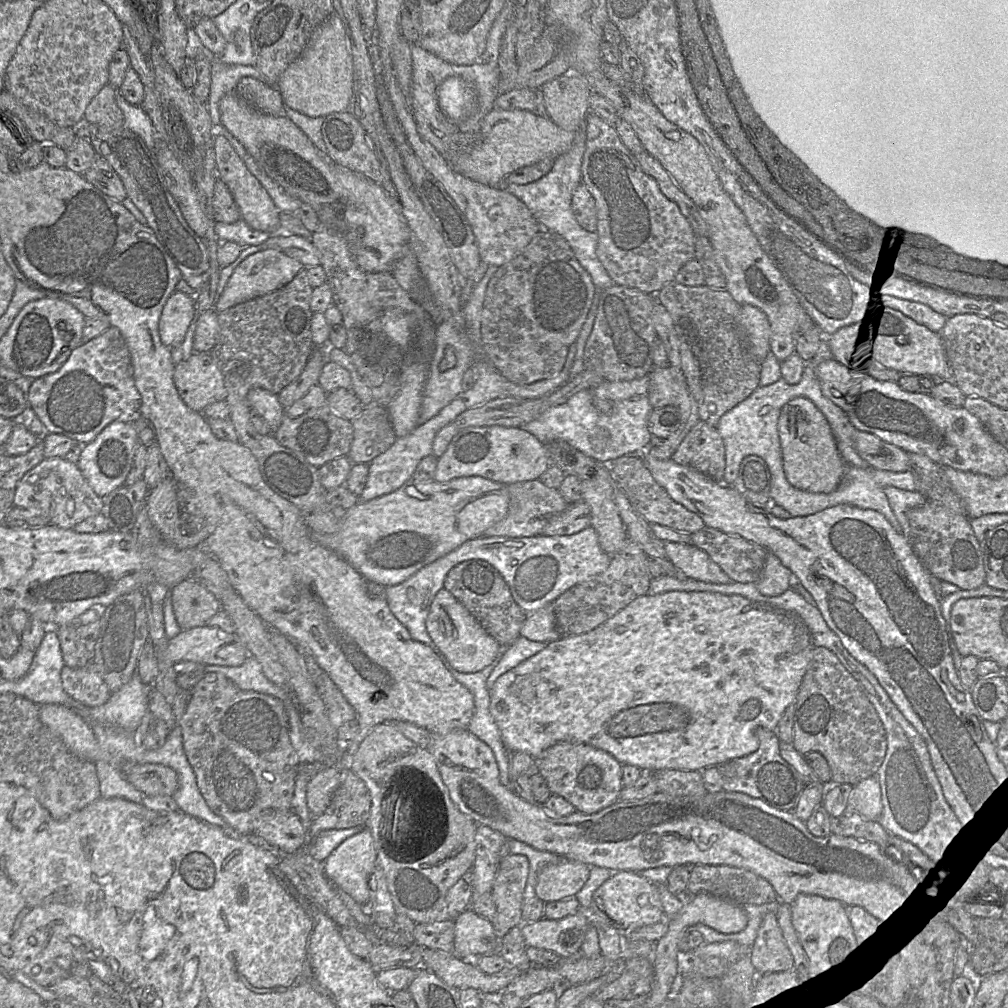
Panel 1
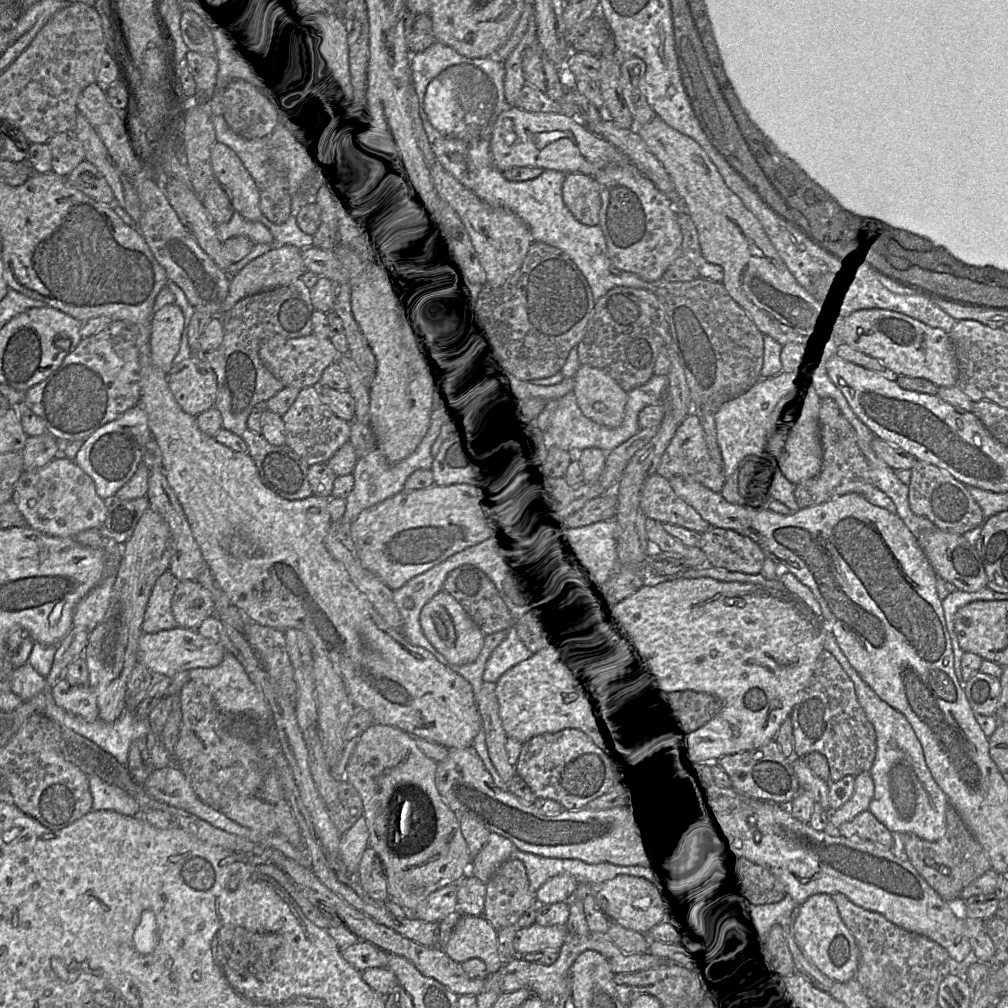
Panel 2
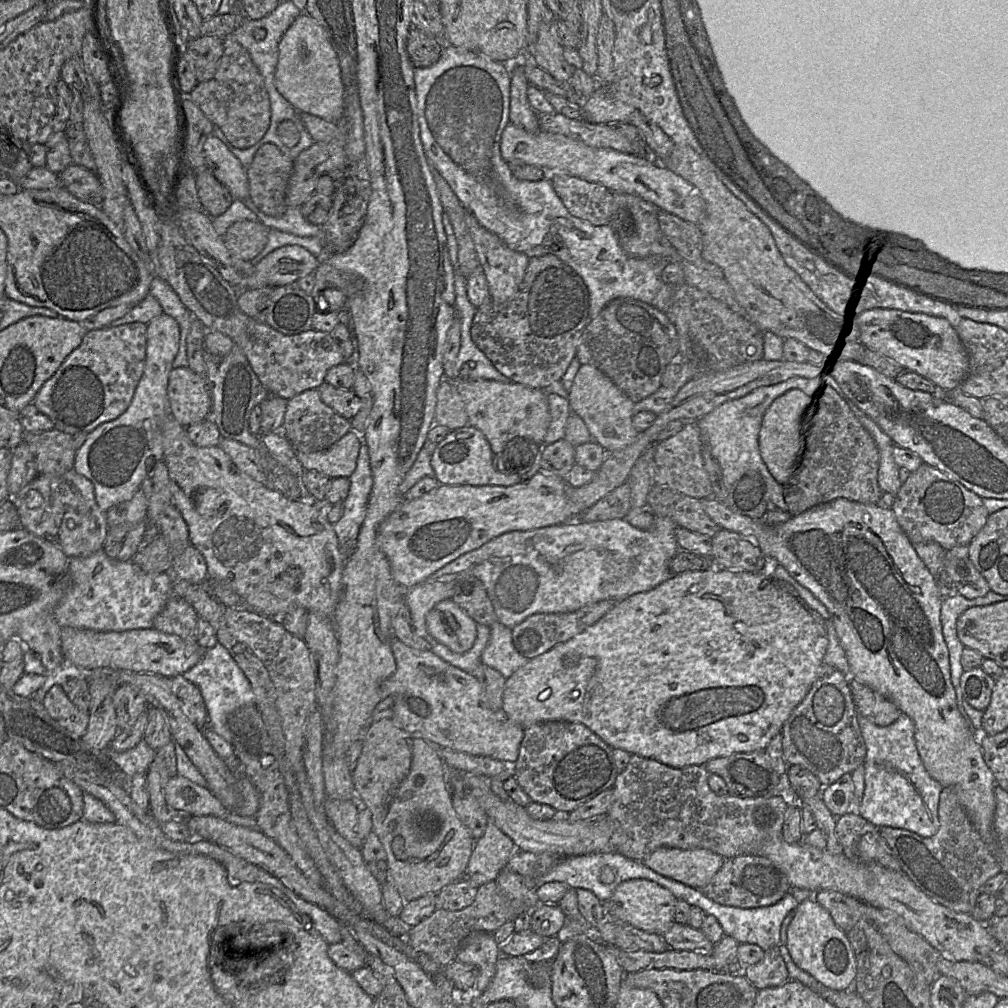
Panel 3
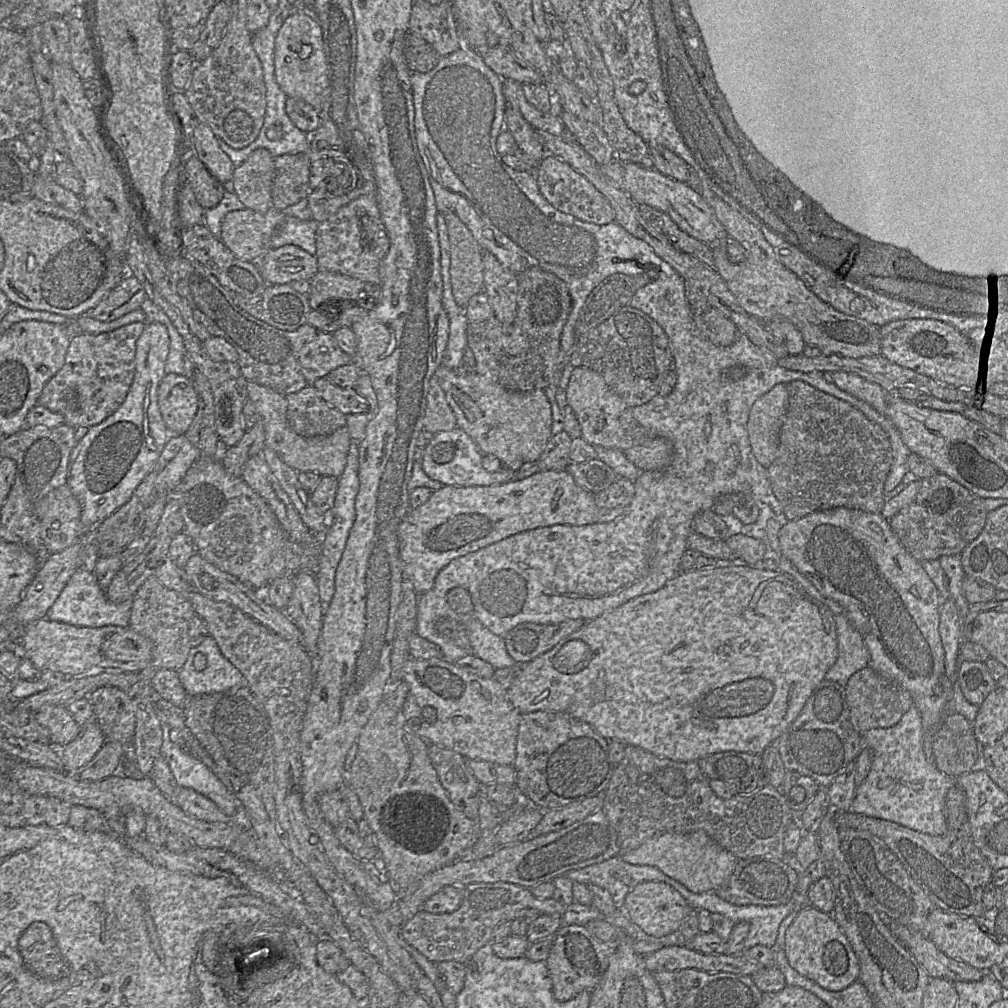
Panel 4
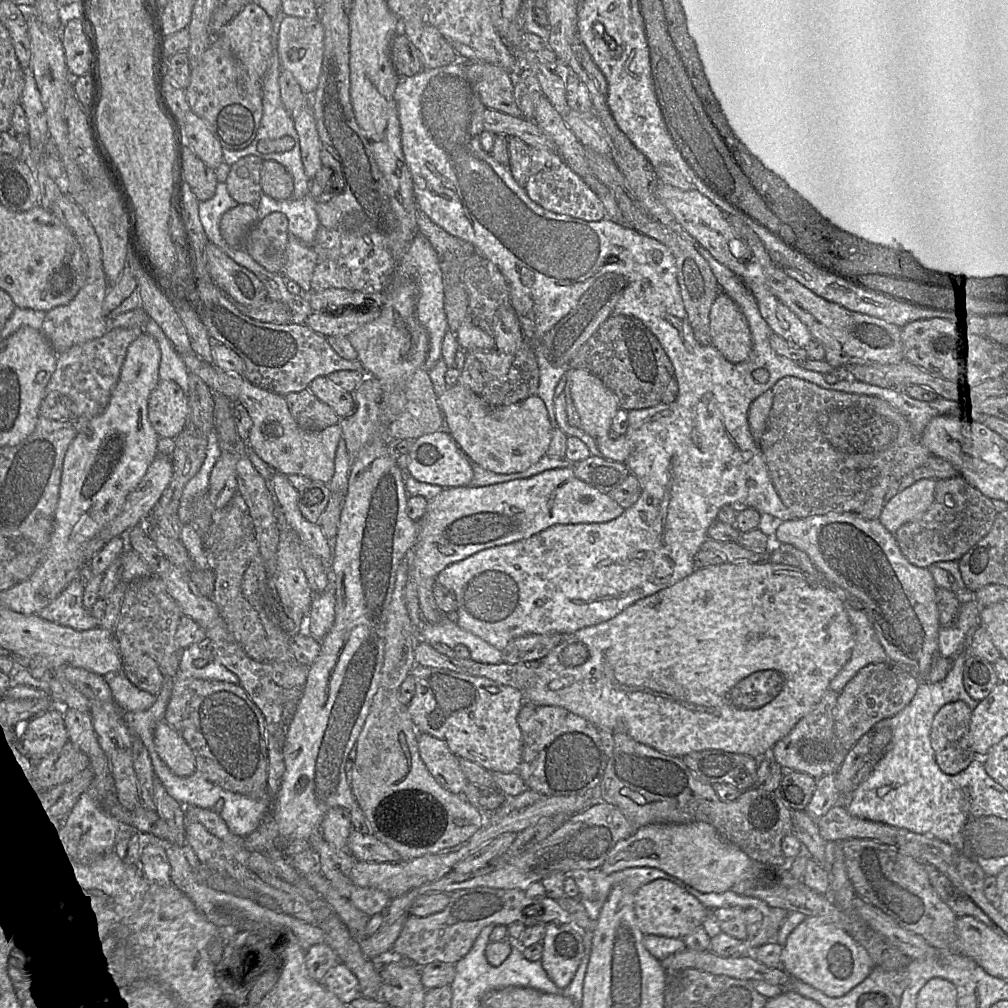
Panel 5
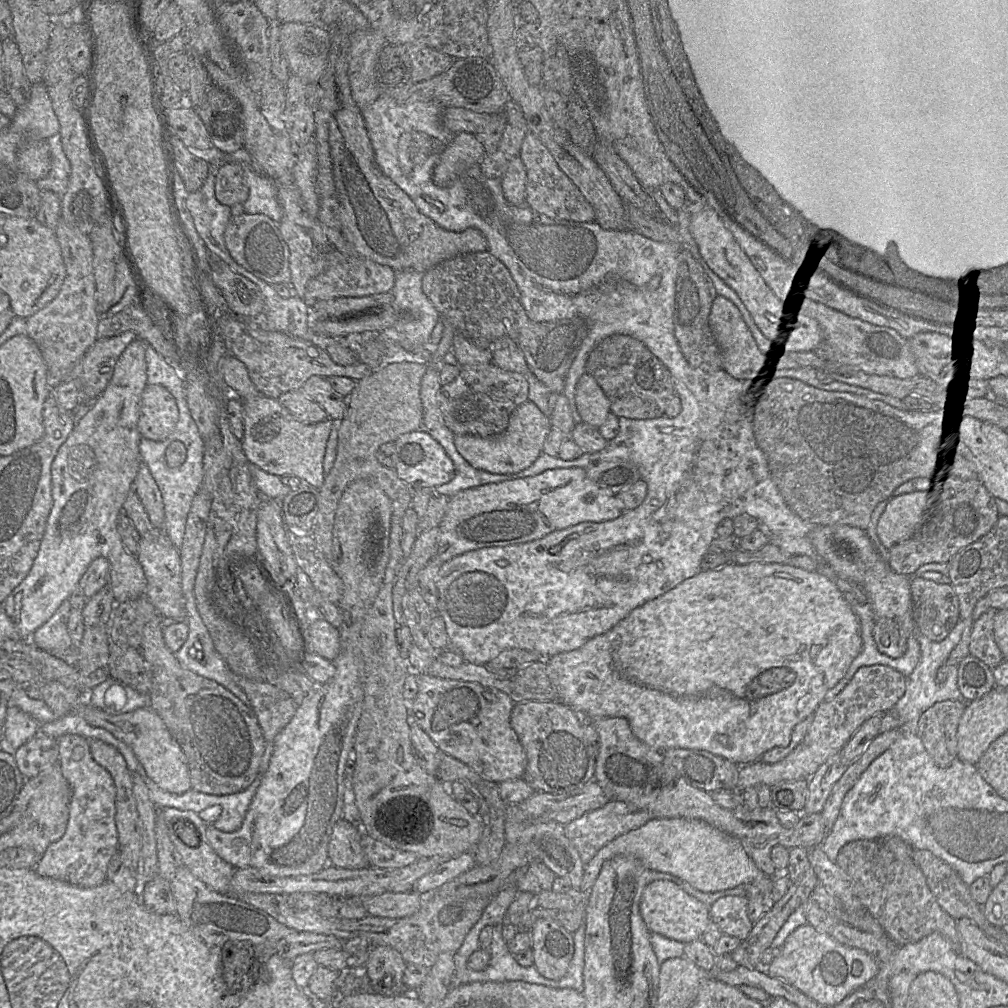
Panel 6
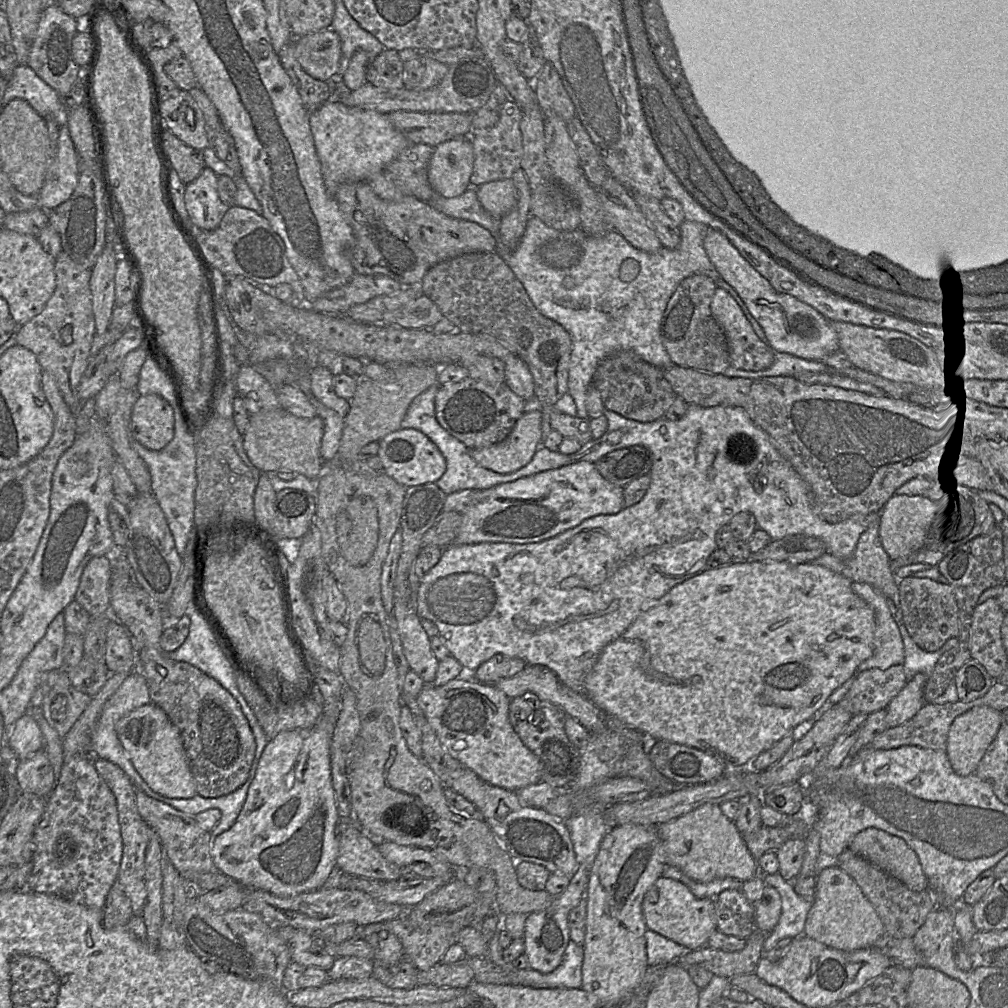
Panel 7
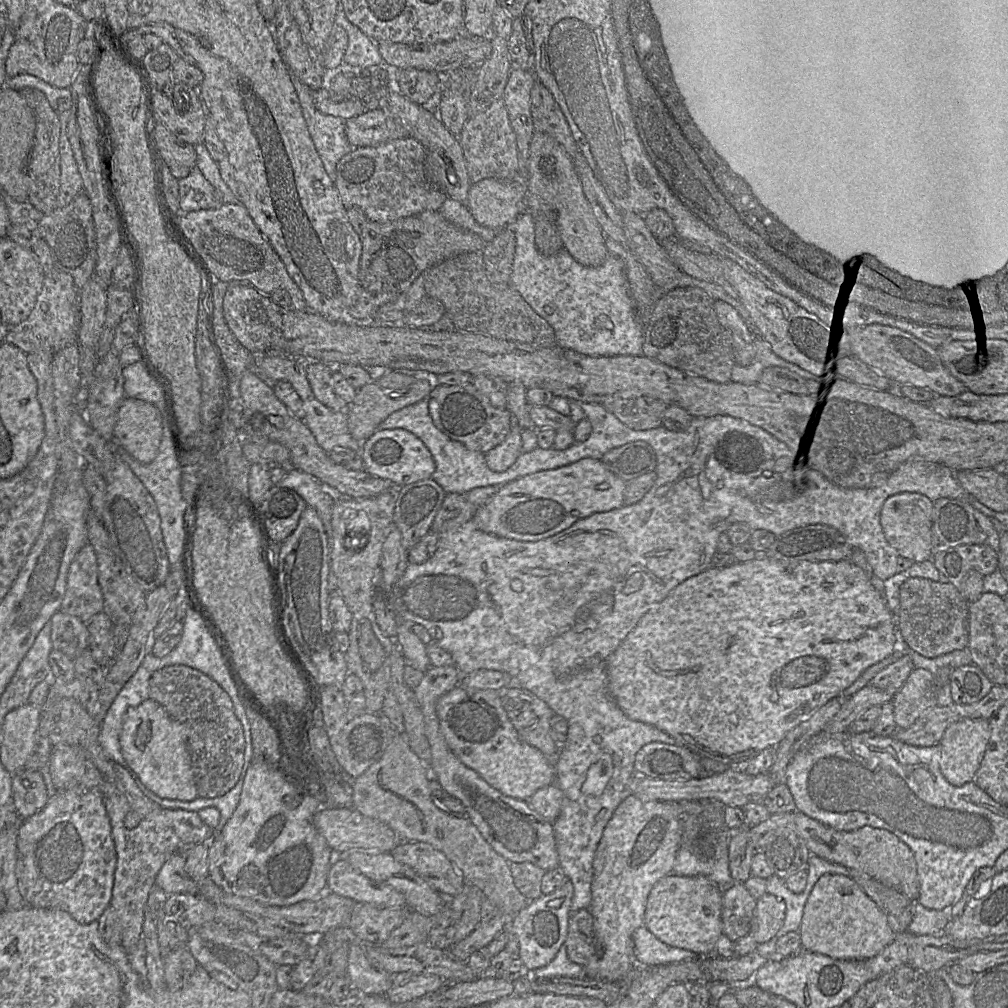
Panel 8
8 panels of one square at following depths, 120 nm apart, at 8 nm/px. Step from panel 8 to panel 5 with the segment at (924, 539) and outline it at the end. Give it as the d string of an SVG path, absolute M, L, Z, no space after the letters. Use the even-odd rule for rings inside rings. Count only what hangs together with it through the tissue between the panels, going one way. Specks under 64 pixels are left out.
M921 479L898 491L883 504L878 521L890 534L903 524L919 518L934 499L935 479Z

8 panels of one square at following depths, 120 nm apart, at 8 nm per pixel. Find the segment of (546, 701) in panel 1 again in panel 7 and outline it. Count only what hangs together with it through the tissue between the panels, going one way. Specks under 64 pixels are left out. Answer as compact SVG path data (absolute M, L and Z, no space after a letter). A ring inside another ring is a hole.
M758 561L758 562L732 562L727 566L718 568L707 567L703 572L691 577L684 582L674 586L659 600L654 601L646 606L639 616L631 623L631 625L614 641L609 643L600 654L597 662L587 674L584 680L584 694L590 701L601 710L606 716L615 717L626 726L639 731L651 739L656 741L668 741L696 748L711 755L723 762L727 770L743 770L748 769L751 761L760 753L767 751L778 741L788 735L797 735L802 731L803 727L810 724L818 714L820 714L826 706L828 697L845 681L847 681L854 673L855 669L865 660L870 658L874 652L874 632L875 632L875 616L873 609L852 589L852 582L843 575L836 573L824 566L803 563L789 564L787 562L777 561Z

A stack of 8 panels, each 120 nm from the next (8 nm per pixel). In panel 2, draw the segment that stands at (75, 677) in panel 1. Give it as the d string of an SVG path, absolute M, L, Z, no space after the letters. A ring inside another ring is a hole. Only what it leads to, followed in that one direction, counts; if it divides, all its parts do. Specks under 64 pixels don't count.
M63 677L56 682L51 691L55 703L67 712L86 721L98 719L97 698L89 685L71 686Z

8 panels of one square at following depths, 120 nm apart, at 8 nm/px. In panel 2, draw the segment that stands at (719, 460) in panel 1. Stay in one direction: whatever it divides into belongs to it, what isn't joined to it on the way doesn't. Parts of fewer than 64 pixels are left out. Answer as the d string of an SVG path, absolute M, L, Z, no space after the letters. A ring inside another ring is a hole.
M691 412L678 427L661 457L656 473L667 480L673 476L682 476L687 480L702 484L713 492L720 493L726 477L723 474L722 465L713 461L709 454L704 431L696 414Z

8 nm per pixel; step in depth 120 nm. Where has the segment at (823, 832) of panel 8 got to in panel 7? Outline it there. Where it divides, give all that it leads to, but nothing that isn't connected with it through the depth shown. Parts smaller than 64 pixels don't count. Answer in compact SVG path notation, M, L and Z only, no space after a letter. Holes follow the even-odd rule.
M867 828L853 838L848 849L900 880L912 891L921 892L928 888L918 856L898 836Z

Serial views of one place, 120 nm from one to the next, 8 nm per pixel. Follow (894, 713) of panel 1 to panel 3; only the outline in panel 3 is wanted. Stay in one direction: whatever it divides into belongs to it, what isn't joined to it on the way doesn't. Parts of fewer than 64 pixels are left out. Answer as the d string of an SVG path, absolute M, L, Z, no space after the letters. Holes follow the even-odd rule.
M904 713L892 724L881 727L857 715L866 746L865 788L862 799L851 810L876 827L909 830L928 838L937 833L939 797L943 787L926 771L914 739L914 723Z

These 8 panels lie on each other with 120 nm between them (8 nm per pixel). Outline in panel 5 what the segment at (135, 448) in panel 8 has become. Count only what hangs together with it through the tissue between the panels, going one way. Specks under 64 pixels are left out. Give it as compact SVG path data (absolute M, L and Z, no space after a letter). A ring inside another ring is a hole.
M159 380L148 399L148 419L159 438L178 436L189 420L189 400L171 380Z

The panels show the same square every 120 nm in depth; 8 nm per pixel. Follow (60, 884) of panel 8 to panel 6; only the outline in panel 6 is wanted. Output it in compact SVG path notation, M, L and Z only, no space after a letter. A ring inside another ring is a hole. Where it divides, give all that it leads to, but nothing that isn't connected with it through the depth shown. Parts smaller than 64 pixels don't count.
M66 734L58 739L58 745L61 772L72 792L69 820L63 837L49 844L34 870L80 888L97 887L107 880L108 865L118 852L116 787L110 773L93 759L89 739Z

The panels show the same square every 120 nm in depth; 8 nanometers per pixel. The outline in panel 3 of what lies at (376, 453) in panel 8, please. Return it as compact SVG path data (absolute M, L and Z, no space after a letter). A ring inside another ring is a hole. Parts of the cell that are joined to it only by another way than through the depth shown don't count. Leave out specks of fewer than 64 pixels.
M469 425L451 431L442 441L440 441L431 456L430 464L439 484L511 486L521 483L541 471L541 452L542 448L535 455L532 467L525 473L501 473L493 466L493 459L495 457L496 468L501 469L501 466L498 463L499 456L495 456L486 436L478 428Z

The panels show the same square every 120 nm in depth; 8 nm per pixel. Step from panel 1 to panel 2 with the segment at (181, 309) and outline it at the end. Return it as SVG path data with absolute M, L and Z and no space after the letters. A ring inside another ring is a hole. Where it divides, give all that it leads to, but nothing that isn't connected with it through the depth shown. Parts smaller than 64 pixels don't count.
M175 303L167 304L152 315L151 320L151 360L152 363L168 373L173 365L173 358L179 351L184 316L181 308Z

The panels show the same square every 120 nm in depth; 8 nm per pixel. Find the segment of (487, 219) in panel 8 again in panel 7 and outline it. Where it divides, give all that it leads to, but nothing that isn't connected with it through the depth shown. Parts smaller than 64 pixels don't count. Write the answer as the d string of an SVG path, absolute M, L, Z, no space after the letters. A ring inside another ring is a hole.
M512 179L490 181L475 188L482 207L492 216L501 218L517 203L517 189Z

